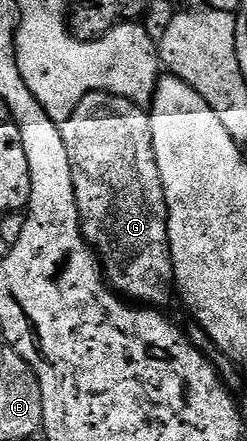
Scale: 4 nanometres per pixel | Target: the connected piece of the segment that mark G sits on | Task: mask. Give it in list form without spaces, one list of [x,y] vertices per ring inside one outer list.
[[[89,93],[79,107],[75,107],[71,119],[63,122],[61,134],[71,159],[81,230],[86,243],[97,255],[109,288],[130,302],[145,307],[165,307],[174,284],[173,260],[169,250],[167,199],[159,175],[159,163],[155,159],[149,113],[114,93]]]

